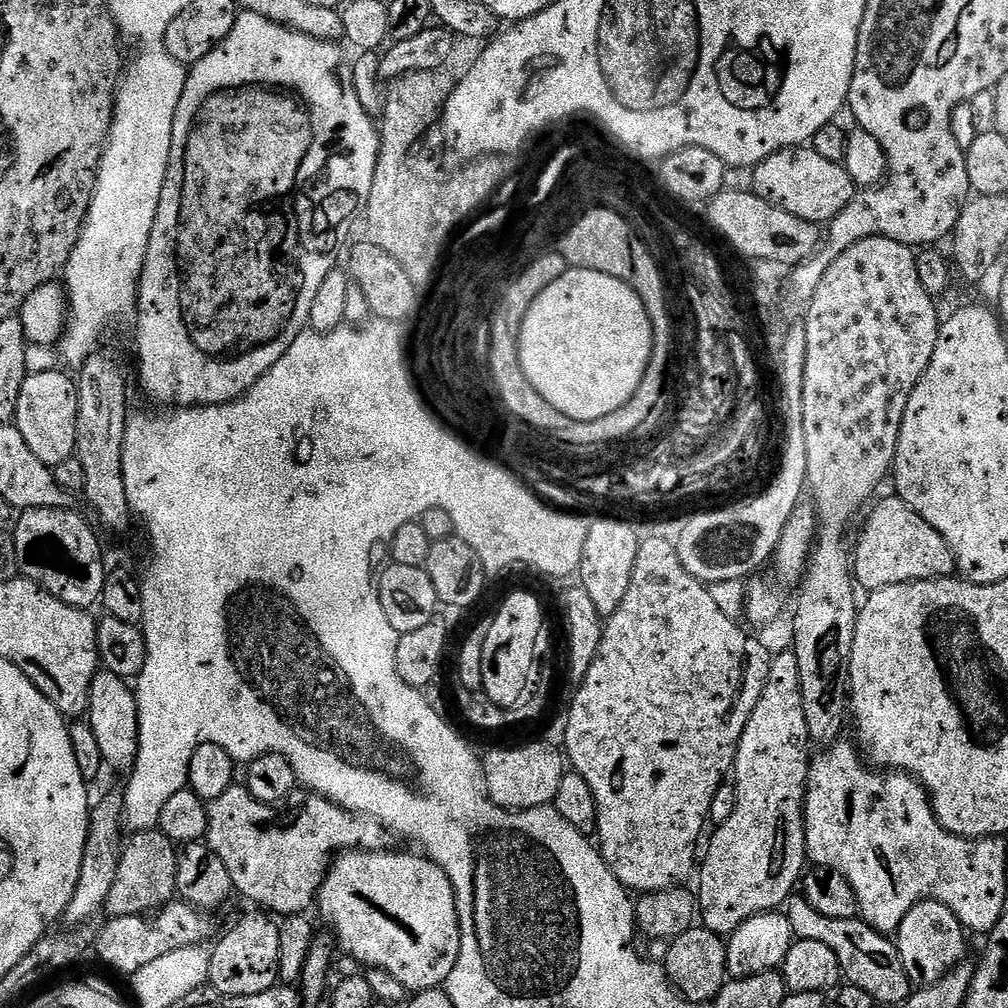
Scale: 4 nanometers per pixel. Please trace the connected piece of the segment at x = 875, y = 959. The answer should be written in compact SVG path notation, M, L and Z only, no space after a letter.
M796 894L786 905L786 915L792 924L792 931L801 940L826 942L830 950L840 960L842 976L848 984L866 990L875 998L877 1005L903 1005L914 991L914 985L906 974L906 966L902 966L902 958L895 943L885 933L871 928L863 919L839 920L826 918L820 914L803 895Z

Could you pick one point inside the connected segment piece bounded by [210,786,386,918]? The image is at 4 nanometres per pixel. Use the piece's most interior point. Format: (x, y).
(281, 866)

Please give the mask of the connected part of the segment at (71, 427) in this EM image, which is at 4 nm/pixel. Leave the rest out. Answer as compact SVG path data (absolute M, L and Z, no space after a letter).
M33 371L24 379L14 423L43 464L57 466L77 455L79 394L77 381L64 372Z

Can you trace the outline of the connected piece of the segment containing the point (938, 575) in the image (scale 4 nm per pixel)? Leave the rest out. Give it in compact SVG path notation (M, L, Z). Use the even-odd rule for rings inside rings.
M891 499L877 506L860 536L859 548L857 546L855 549L854 576L859 587L875 590L912 584L916 580L943 580L951 577L958 568L958 560L951 545L904 500Z

